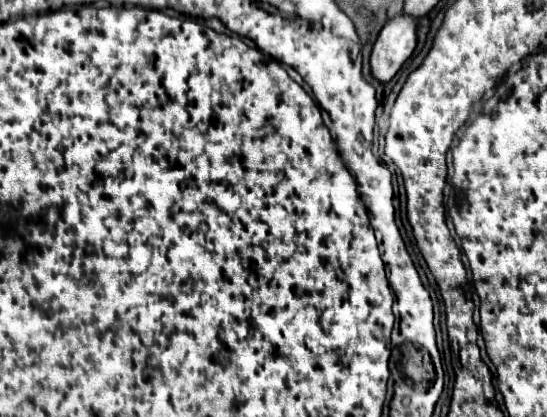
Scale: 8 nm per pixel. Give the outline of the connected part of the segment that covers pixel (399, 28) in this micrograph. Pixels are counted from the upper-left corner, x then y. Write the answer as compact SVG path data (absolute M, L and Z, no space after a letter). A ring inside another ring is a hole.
M398 15L390 19L370 55L370 73L380 83L388 83L398 69L404 65L404 61L412 55L416 47L416 19L410 19L408 15Z

